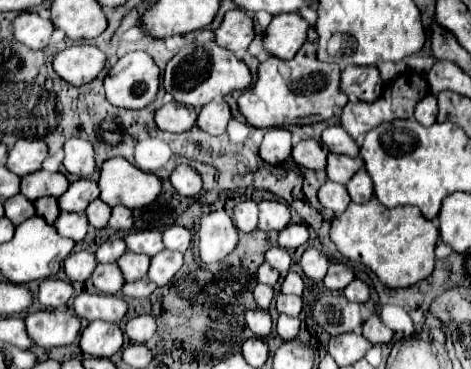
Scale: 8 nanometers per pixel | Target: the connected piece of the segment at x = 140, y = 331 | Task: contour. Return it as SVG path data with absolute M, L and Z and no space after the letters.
M139 315L127 321L125 325L125 335L133 341L133 343L147 343L157 331L157 323L153 315Z

